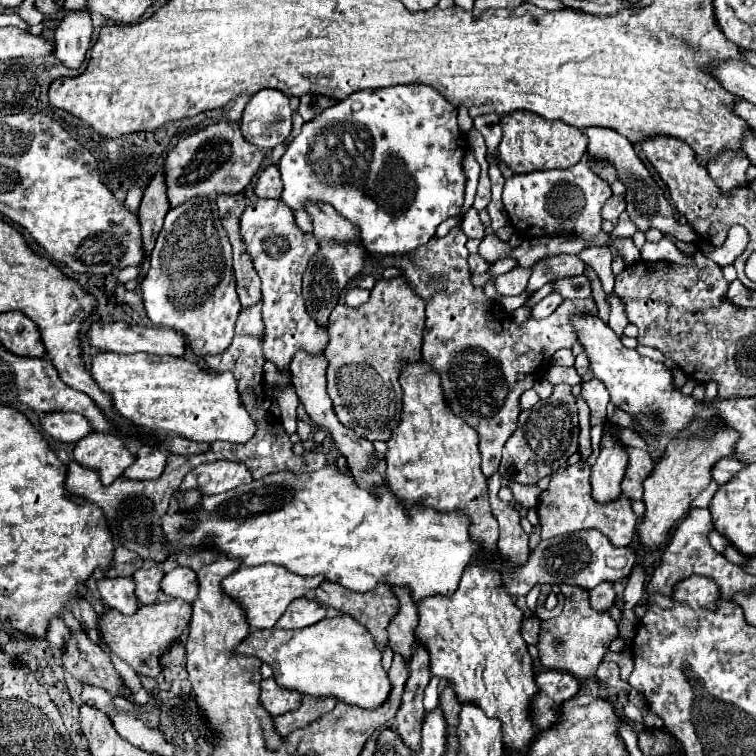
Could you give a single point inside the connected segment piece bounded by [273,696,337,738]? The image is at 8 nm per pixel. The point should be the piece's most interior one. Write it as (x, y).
(310, 710)

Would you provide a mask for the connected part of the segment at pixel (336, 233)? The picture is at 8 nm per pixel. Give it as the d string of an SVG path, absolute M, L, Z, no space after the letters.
M305 204L305 212L313 218L313 234L321 240L333 240L337 244L357 242L361 244L361 232L357 232L357 226L339 216L329 204Z

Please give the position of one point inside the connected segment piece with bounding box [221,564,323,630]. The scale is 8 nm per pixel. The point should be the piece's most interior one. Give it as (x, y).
(259, 591)

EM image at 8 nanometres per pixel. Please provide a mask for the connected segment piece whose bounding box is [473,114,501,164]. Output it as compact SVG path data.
M487 114L487 116L477 116L475 120L475 130L483 134L485 144L487 146L487 154L492 156L493 161L498 164L498 161L493 155L497 144L501 142L501 128L499 128L499 116L497 114Z

